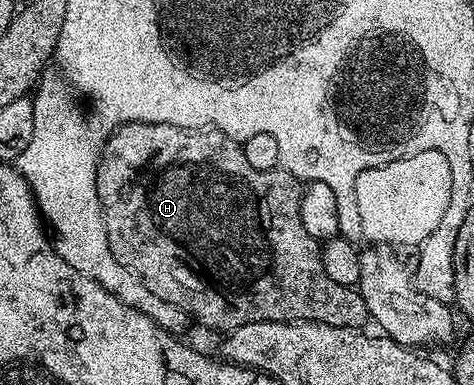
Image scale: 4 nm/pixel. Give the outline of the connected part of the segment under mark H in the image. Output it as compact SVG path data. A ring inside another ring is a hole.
M130 122L120 125L109 133L102 149L101 162L97 170L97 196L101 199L101 215L105 217L105 229L109 235L111 254L123 267L137 275L163 302L171 302L189 313L194 321L209 328L232 330L244 324L255 324L258 320L318 320L340 328L360 329L364 320L370 319L365 300L356 287L340 284L327 274L321 257L322 245L303 226L300 214L303 188L296 176L284 170L260 172L247 162L244 147L225 132L180 128L170 124L148 124Z

